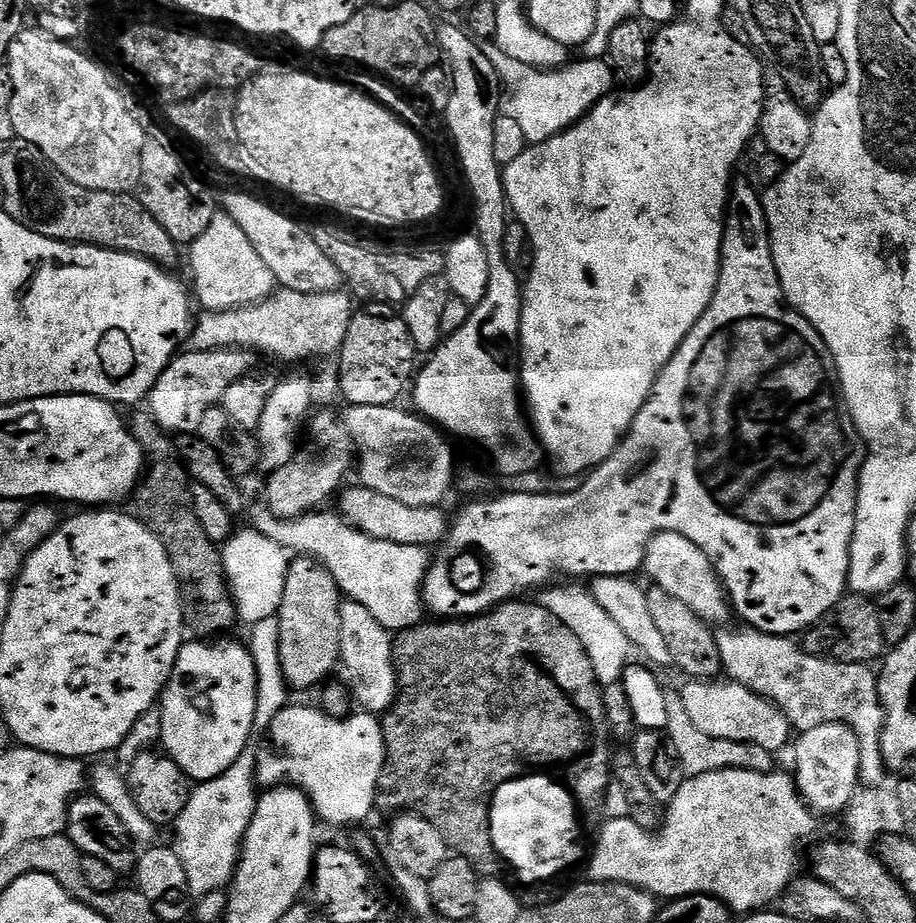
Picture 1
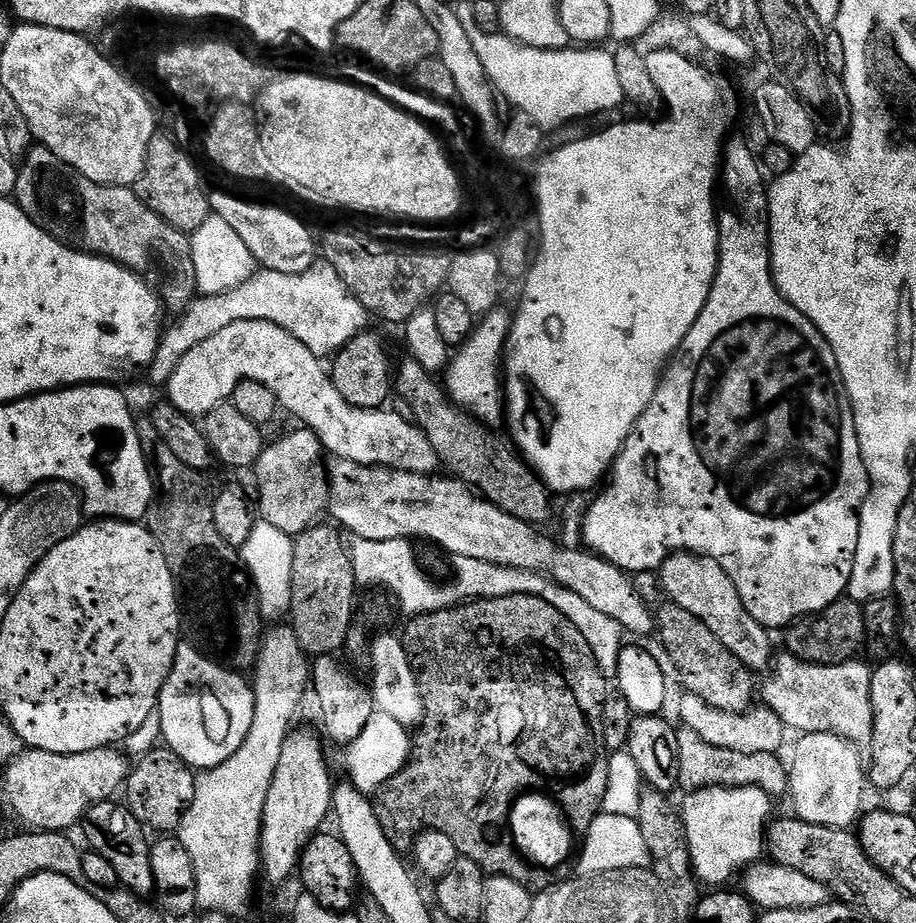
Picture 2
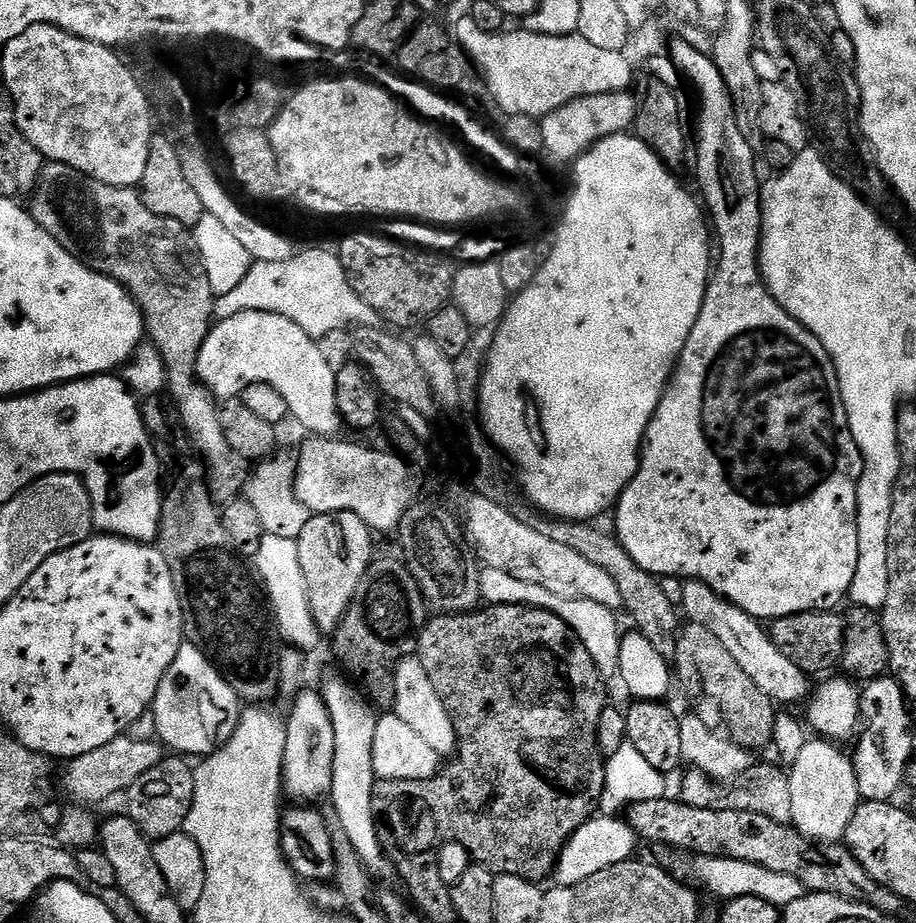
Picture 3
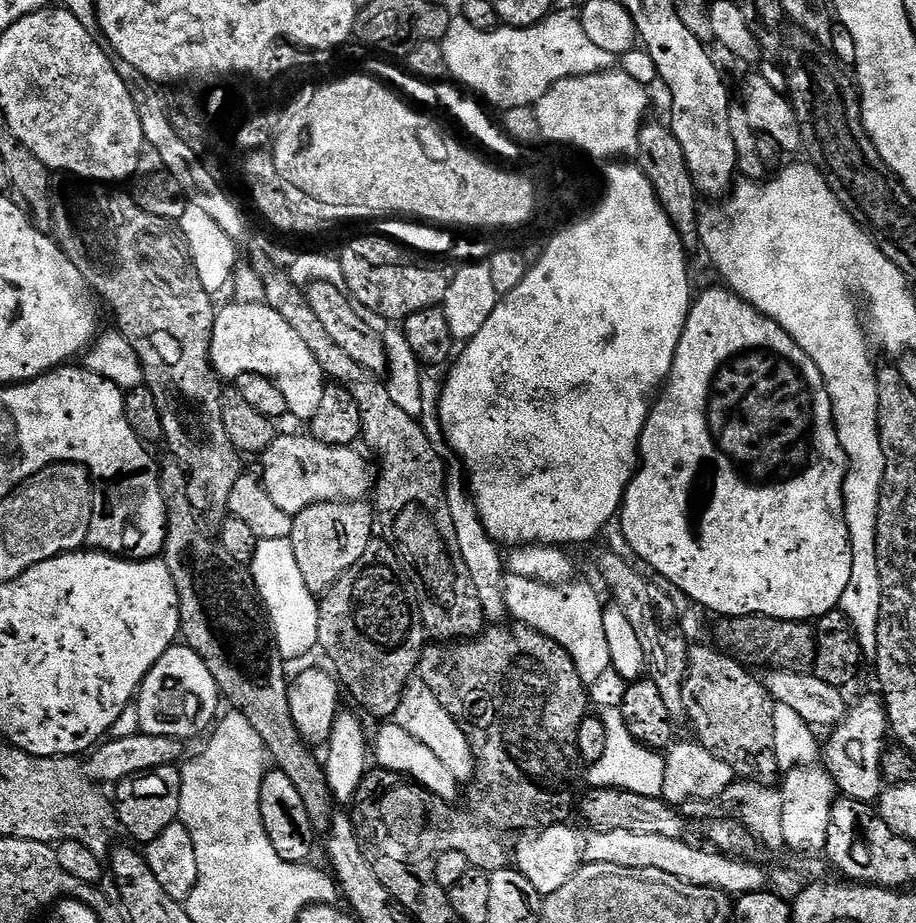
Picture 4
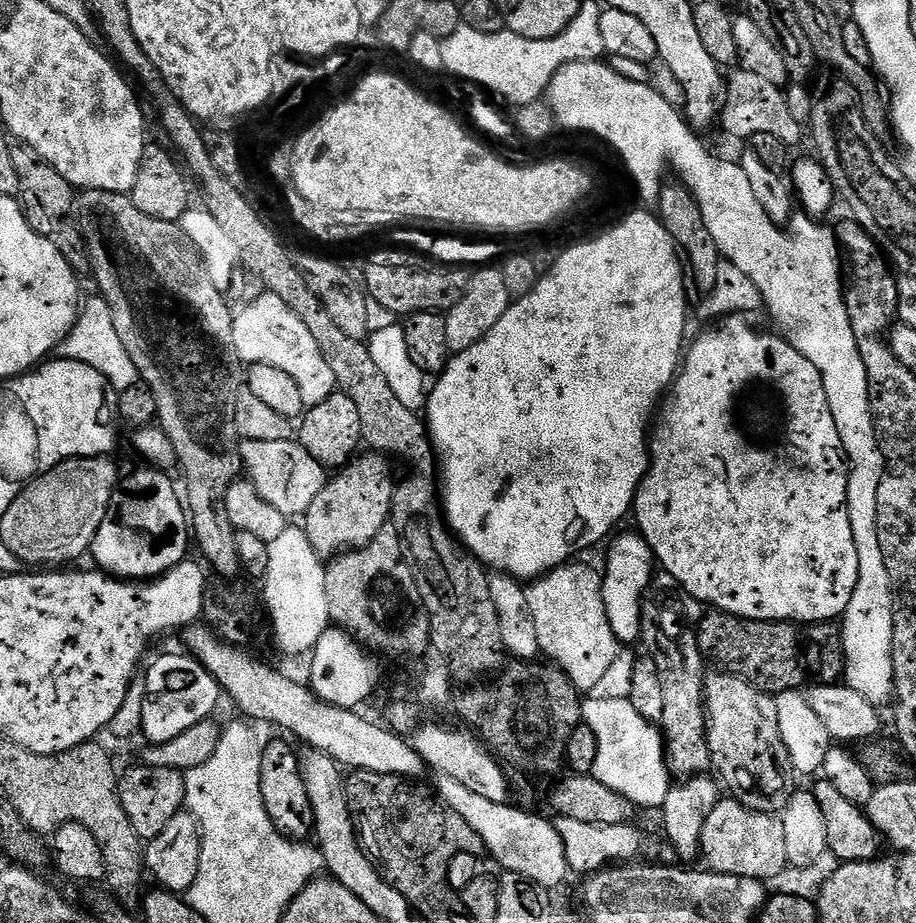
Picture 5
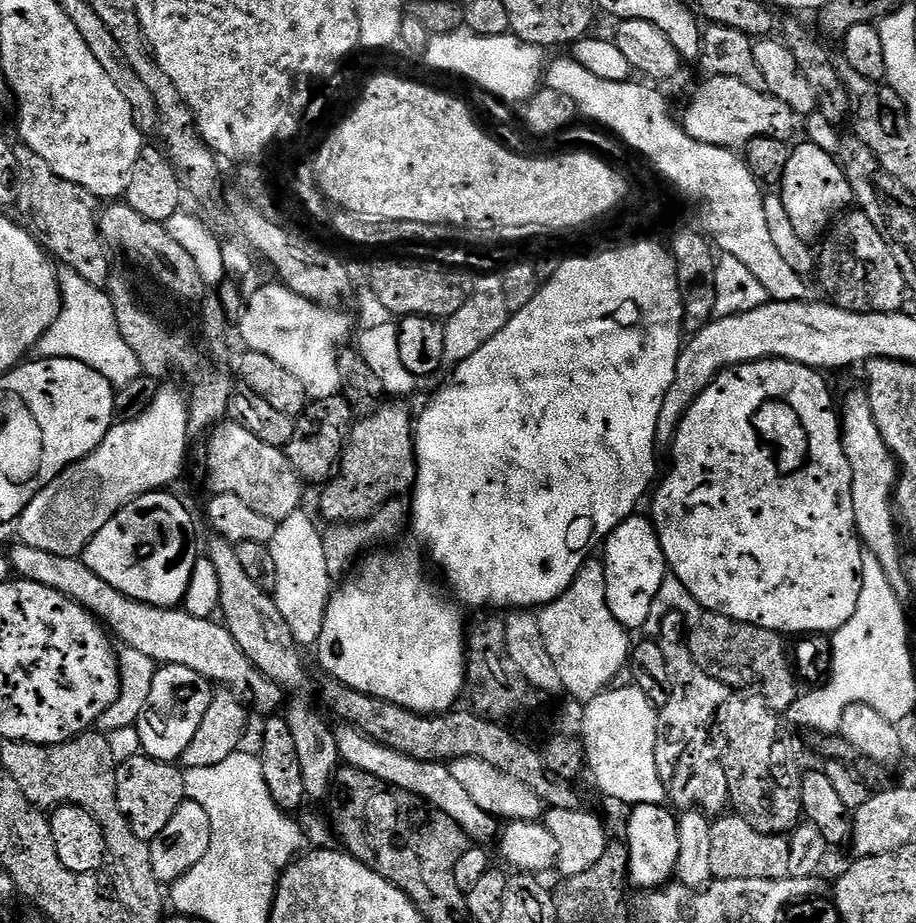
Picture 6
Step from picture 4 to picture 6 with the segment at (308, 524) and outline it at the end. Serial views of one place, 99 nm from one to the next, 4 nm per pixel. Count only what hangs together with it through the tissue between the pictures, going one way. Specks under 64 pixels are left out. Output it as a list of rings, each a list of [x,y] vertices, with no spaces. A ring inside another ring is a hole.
[[[404,402],[381,403],[371,412],[361,415],[349,427],[344,441],[344,453],[340,455],[338,471],[323,485],[320,496],[320,512],[332,524],[354,524],[373,516],[388,500],[395,500],[411,493],[416,483],[416,450],[414,447],[414,416],[408,413]]]

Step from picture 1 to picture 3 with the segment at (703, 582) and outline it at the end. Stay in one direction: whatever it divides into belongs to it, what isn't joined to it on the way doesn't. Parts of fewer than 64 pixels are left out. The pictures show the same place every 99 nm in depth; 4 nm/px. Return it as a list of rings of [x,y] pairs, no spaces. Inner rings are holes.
[[[685,579],[681,584],[684,585],[680,588],[678,604],[683,615],[685,617],[688,615],[687,619],[691,623],[706,626],[706,630],[710,630],[710,634],[714,634],[714,638],[718,638],[718,642],[726,646],[727,652],[734,657],[734,662],[742,666],[744,673],[752,679],[754,686],[758,686],[758,690],[762,690],[762,694],[766,694],[780,706],[809,699],[809,673],[794,666],[794,662],[790,662],[790,658],[786,658],[786,654],[782,654],[782,650],[774,646],[771,635],[761,621],[746,614],[746,610],[742,610],[737,604],[730,603],[726,597],[719,596],[709,584],[704,584],[701,580]]]

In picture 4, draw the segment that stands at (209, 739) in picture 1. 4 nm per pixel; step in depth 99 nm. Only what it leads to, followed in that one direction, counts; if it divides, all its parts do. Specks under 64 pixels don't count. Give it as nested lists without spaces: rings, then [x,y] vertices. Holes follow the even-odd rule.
[[[174,646],[162,654],[160,661],[140,684],[135,701],[141,714],[140,731],[151,736],[171,736],[177,740],[191,741],[191,736],[204,731],[207,733],[213,727],[221,711],[220,700],[222,690],[216,685],[214,674],[210,674],[204,659],[190,647]]]

